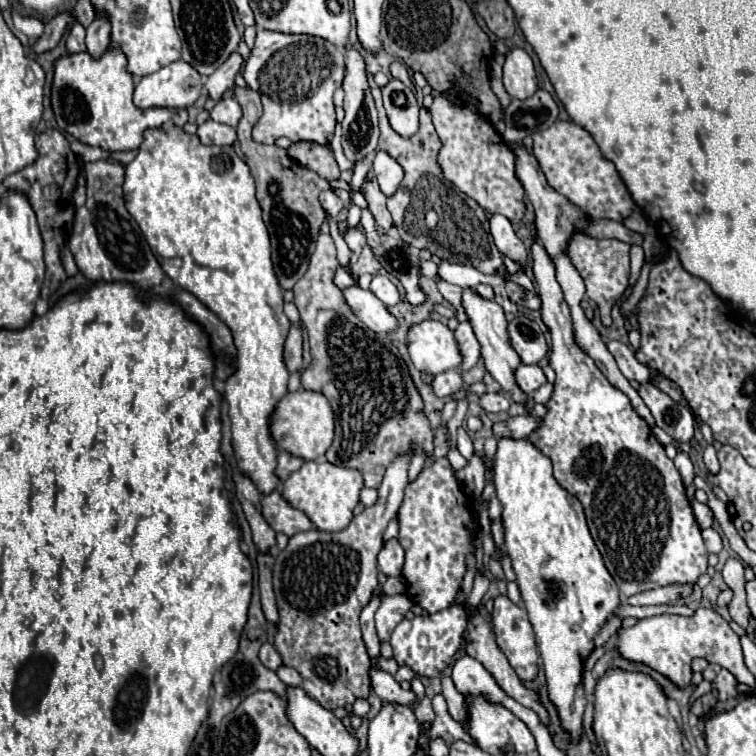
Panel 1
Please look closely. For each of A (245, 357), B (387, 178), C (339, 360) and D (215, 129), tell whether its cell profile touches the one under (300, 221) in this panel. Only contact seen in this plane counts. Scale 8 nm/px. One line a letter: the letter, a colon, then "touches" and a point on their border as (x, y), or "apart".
A: touches (261, 215)
B: apart
C: touches (309, 260)
D: touches (237, 136)

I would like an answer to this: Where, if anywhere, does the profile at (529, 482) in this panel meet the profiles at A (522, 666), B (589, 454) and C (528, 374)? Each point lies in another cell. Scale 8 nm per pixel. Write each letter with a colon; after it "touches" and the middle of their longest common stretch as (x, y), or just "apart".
A: touches (534, 634)
B: touches (583, 512)
C: apart

